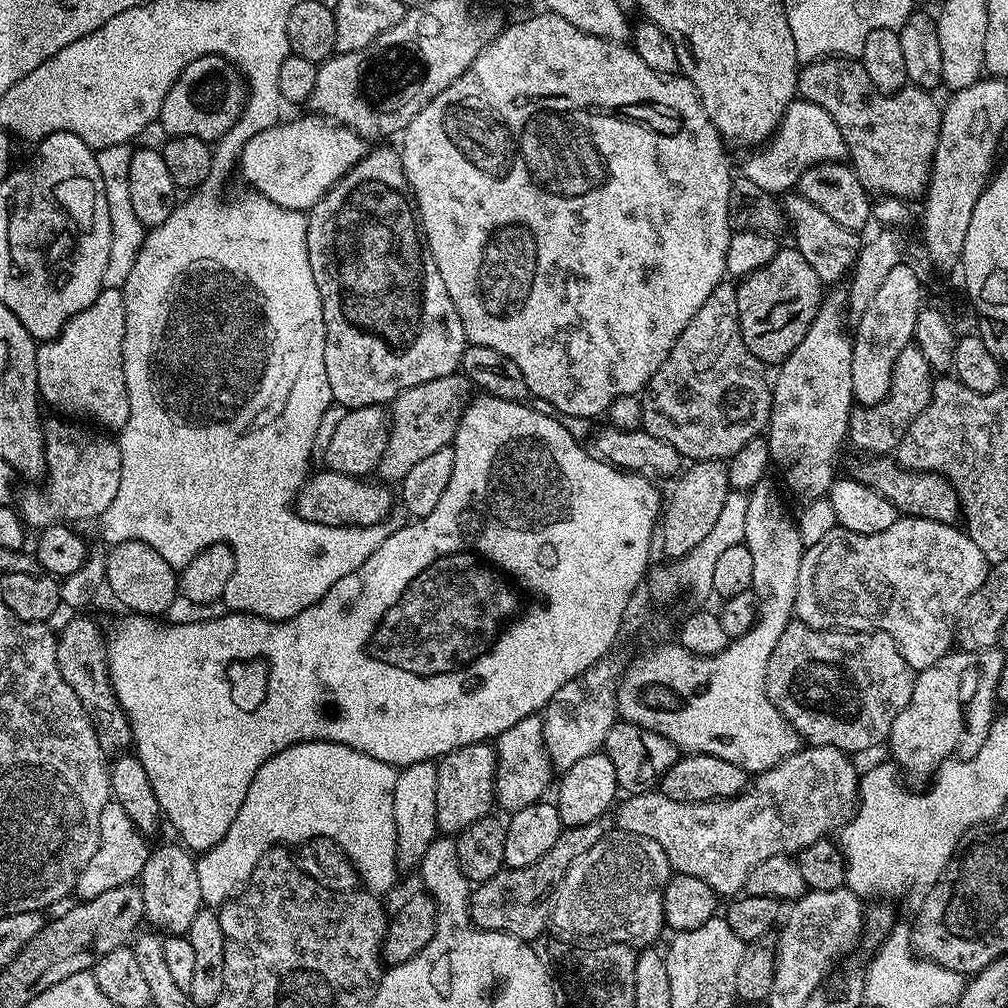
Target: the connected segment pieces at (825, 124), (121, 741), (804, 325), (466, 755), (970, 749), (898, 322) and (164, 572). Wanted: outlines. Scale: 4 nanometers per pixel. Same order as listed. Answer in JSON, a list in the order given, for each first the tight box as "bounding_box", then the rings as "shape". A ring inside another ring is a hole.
[{"bounding_box":[742,98,848,194],"shape":[[[797,98],[784,111],[784,117],[771,140],[759,150],[749,152],[752,153],[744,160],[742,175],[750,178],[750,182],[763,192],[787,194],[799,185],[802,174],[806,174],[810,166],[843,161],[848,156],[848,147],[842,138],[842,130],[838,130],[834,118],[830,118],[822,106]]]},{"bounding_box":[56,614,132,754],"shape":[[[84,614],[73,615],[72,620],[59,629],[56,638],[58,670],[62,670],[62,678],[66,678],[66,683],[74,690],[74,694],[78,694],[78,702],[82,702],[82,706],[88,709],[92,724],[96,727],[100,748],[105,754],[118,754],[131,745],[132,727],[108,683],[105,629],[100,629],[90,617],[80,615]]]},{"bounding_box":[736,246,826,366],"shape":[[[788,246],[776,251],[764,268],[743,277],[736,284],[736,293],[736,317],[750,354],[758,357],[765,366],[776,366],[805,338],[826,292],[809,262],[795,247]]]},{"bounding_box":[436,742,496,834],"shape":[[[481,742],[448,752],[438,764],[438,794],[436,795],[436,827],[444,834],[458,834],[466,826],[481,820],[493,811],[496,799],[496,750],[491,743]]]},{"bounding_box":[886,647,1005,781],"shape":[[[999,647],[983,652],[953,650],[934,666],[915,673],[910,702],[894,718],[886,741],[886,748],[892,751],[891,759],[903,775],[905,772],[912,780],[927,781],[940,765],[982,750],[997,715],[1000,675],[1005,663],[1005,653]]]},{"bounding_box":[852,264,922,407],"shape":[[[906,264],[894,266],[886,274],[885,281],[874,296],[873,302],[866,310],[866,314],[857,321],[856,341],[852,360],[852,382],[854,399],[863,407],[872,407],[884,400],[889,390],[893,366],[902,350],[913,341],[914,322],[922,307],[922,283],[916,278]]]},{"bounding_box":[106,540,178,617],"shape":[[[126,540],[120,544],[111,545],[108,561],[106,562],[106,588],[112,591],[112,596],[120,604],[125,604],[127,611],[132,614],[141,614],[143,616],[159,617],[160,612],[164,612],[171,606],[175,600],[178,600],[178,572],[177,569],[170,567],[166,558],[158,554],[150,546],[146,546],[138,540]]]}]

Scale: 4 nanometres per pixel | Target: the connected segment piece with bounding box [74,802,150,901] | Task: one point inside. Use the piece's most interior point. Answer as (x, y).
(123, 852)

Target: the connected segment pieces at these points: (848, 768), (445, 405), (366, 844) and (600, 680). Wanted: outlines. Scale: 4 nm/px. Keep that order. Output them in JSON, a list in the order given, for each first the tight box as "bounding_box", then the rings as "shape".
[{"bounding_box":[614,744,861,898],"shape":[[[831,744],[804,746],[790,754],[778,766],[751,777],[744,791],[729,800],[706,800],[704,802],[674,802],[659,790],[637,792],[621,799],[614,812],[614,824],[621,832],[642,834],[656,840],[668,855],[668,861],[681,876],[702,878],[721,897],[732,898],[743,889],[746,878],[758,862],[766,858],[799,853],[801,848],[825,839],[828,831],[839,829],[840,815],[851,813],[858,803],[861,773],[852,765],[853,757]]]},{"bounding_box":[379,374,470,482],"shape":[[[453,374],[422,382],[406,390],[390,404],[390,427],[388,445],[380,459],[379,479],[384,482],[399,482],[410,474],[410,470],[422,458],[434,454],[434,450],[449,447],[456,437],[460,425],[460,415],[469,403],[468,388],[470,381],[463,374]]]},{"bounding_box":[196,740,398,906],"shape":[[[307,740],[305,744],[292,744],[286,750],[274,754],[257,770],[250,782],[250,790],[246,790],[246,798],[242,802],[242,810],[238,810],[238,818],[230,822],[230,830],[226,830],[223,838],[206,852],[199,853],[196,869],[200,875],[200,885],[204,895],[204,904],[219,906],[229,899],[236,889],[248,881],[254,870],[252,864],[252,832],[264,832],[260,840],[264,844],[281,845],[284,840],[305,842],[315,836],[332,839],[343,849],[343,855],[351,861],[356,869],[363,887],[373,894],[385,894],[396,884],[398,861],[396,858],[396,827],[394,826],[394,782],[397,769],[386,762],[378,762],[378,758],[370,758],[364,752],[348,748],[345,744],[331,744],[329,740]]]},{"bounding_box":[542,655,626,769],"shape":[[[616,655],[604,656],[582,675],[568,680],[542,709],[544,745],[548,757],[552,759],[553,769],[569,768],[574,766],[574,762],[578,762],[578,758],[586,758],[601,751],[606,734],[610,734],[610,730],[618,722],[616,690],[618,677],[626,667],[626,660]]]}]

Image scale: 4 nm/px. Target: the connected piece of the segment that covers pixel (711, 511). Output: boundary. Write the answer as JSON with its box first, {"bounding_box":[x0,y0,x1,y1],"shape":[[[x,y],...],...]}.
{"bounding_box":[658,458,730,558],"shape":[[[700,458],[689,463],[679,473],[676,482],[676,489],[673,490],[672,497],[669,500],[667,497],[666,511],[662,516],[662,527],[658,532],[659,543],[660,540],[664,543],[664,552],[668,558],[679,558],[686,555],[710,534],[730,493],[728,466],[723,460]]]}

